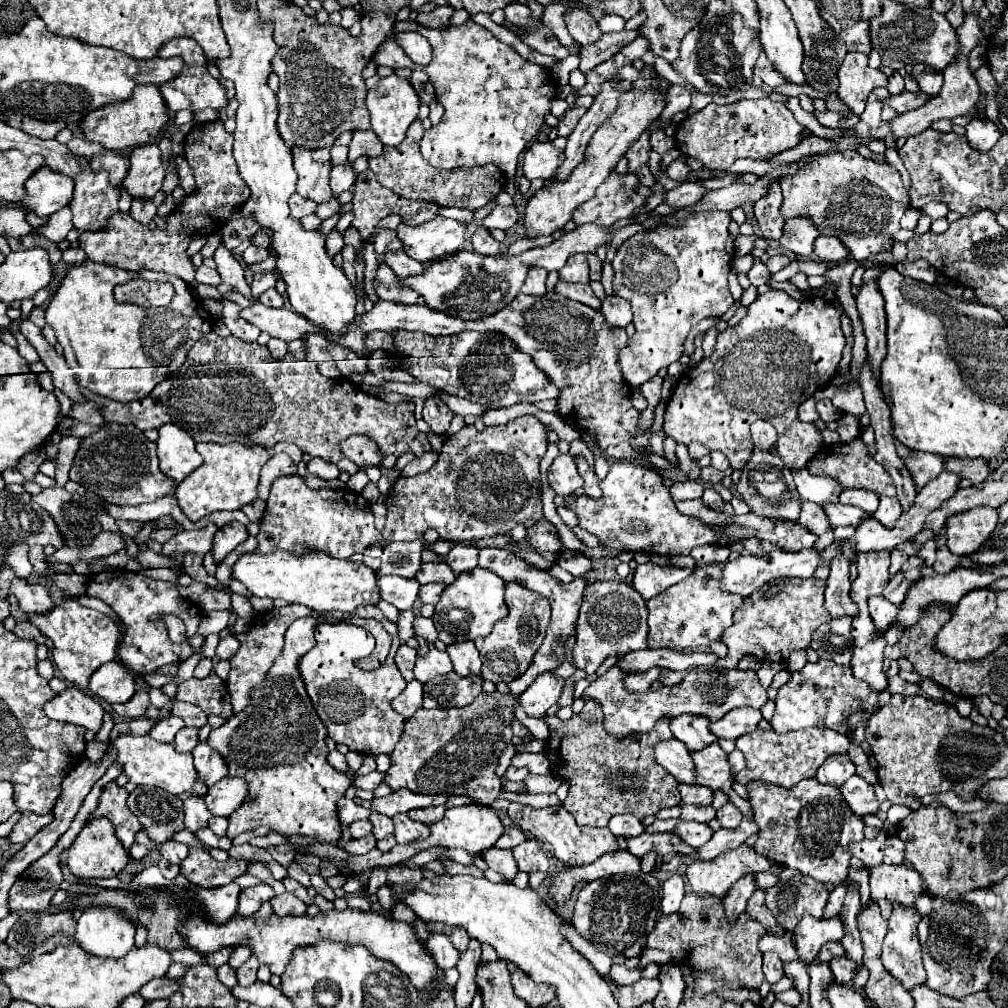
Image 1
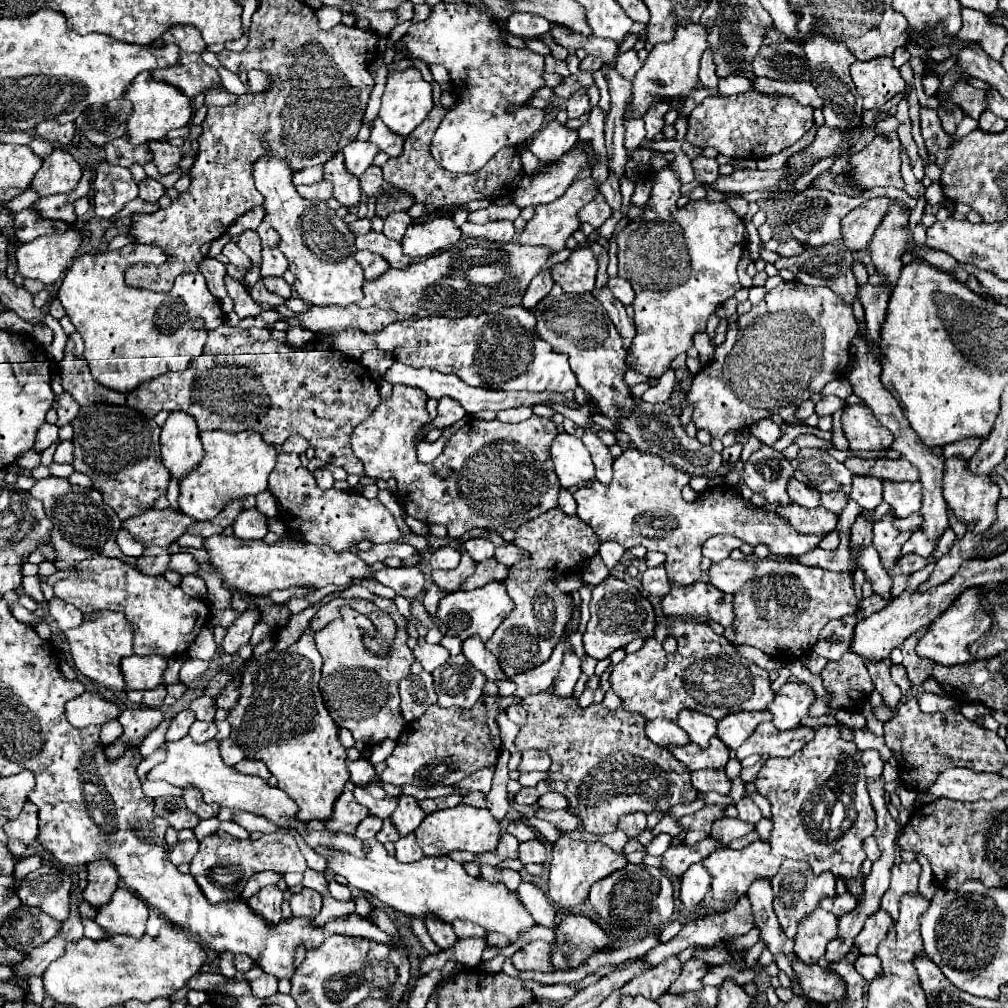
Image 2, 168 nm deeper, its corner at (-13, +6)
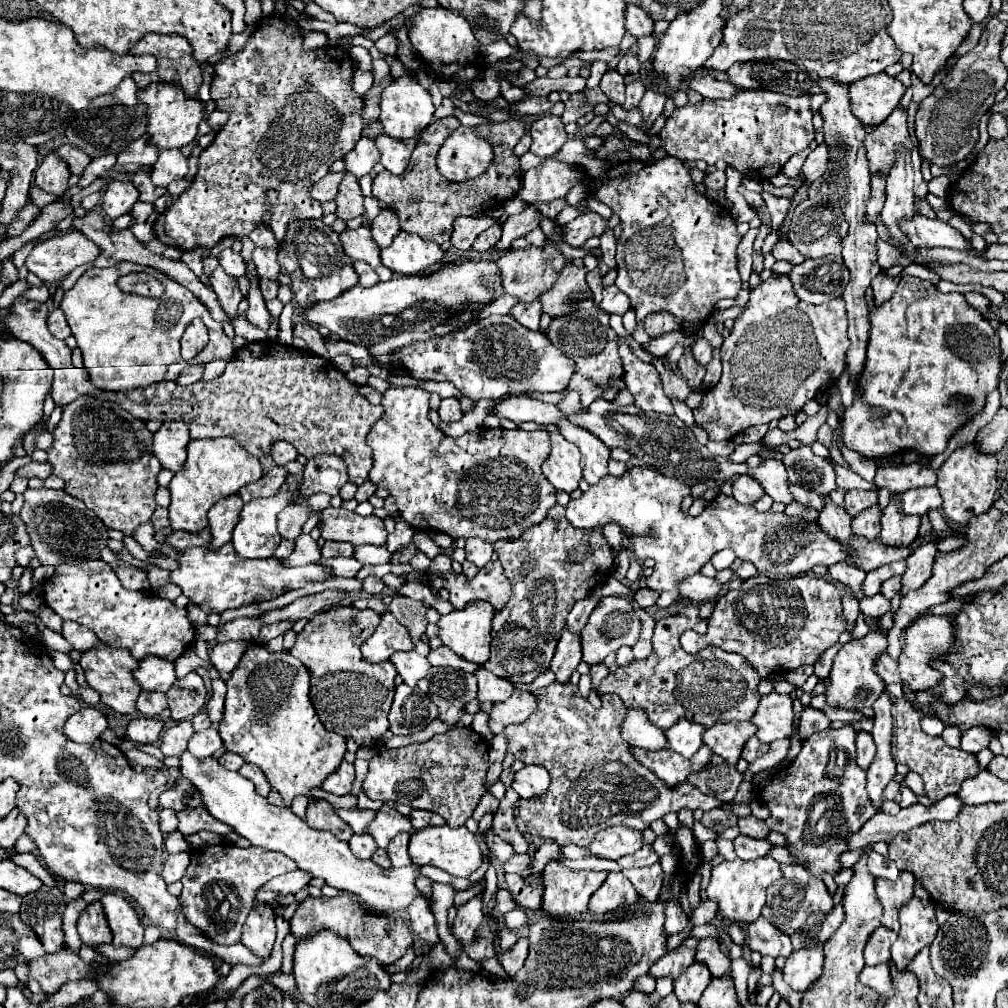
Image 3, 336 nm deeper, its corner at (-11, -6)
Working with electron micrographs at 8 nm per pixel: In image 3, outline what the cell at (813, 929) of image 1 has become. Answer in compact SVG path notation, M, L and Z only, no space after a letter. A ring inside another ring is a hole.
M823 946L793 952L783 968L783 980L797 992L807 992L823 972Z

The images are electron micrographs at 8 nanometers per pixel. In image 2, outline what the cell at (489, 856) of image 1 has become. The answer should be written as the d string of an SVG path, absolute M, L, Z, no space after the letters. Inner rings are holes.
M503 832L497 850L495 850L495 852L489 852L489 854L479 854L477 864L499 866L499 864L505 862L505 860L515 860L515 858L517 858L517 848L519 848L517 838L511 836L511 834L507 834L507 832Z

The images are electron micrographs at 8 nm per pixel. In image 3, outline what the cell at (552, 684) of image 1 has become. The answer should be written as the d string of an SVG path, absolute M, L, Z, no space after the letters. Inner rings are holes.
M563 628L557 652L551 660L551 670L555 674L555 680L561 684L569 682L569 676L573 674L579 662L581 662L581 638L573 634L569 628Z

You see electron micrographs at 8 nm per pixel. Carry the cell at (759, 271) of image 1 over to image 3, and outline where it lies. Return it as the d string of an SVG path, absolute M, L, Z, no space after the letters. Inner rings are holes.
M829 256L821 260L805 260L793 266L789 274L795 294L811 304L823 304L843 294L849 282L849 270L841 256Z

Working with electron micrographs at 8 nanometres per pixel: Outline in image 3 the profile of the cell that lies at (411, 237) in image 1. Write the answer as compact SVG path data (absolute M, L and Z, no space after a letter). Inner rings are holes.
M399 232L389 248L381 248L381 264L395 274L417 276L435 268L443 254L445 252L435 242L423 240L417 234Z

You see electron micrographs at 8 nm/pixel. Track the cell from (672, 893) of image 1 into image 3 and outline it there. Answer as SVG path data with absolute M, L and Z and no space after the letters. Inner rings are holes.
M705 900L701 902L701 906L697 910L693 910L693 924L699 926L699 924L709 924L717 914L717 902L713 900Z

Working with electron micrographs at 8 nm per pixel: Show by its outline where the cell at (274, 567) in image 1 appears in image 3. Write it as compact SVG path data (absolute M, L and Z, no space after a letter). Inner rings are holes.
M223 544L217 550L209 548L189 548L185 552L179 552L177 558L179 568L169 572L169 582L177 584L183 594L197 606L201 606L207 614L211 612L223 612L227 608L241 608L251 604L251 600L269 600L277 594L281 594L283 586L299 588L307 582L325 580L331 578L327 570L319 564L307 564L301 568L285 568L277 558L265 558L265 560L245 560L241 558L233 544Z

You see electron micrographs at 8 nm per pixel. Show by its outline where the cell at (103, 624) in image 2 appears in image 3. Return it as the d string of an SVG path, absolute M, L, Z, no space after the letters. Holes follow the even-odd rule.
M101 642L97 648L83 654L79 664L85 670L87 684L101 694L101 702L105 706L109 706L111 710L115 710L123 716L131 716L137 712L135 702L137 702L137 696L141 692L141 686L137 684L137 680L133 680L133 668L137 668L139 662L129 654L129 650L113 648L113 646Z

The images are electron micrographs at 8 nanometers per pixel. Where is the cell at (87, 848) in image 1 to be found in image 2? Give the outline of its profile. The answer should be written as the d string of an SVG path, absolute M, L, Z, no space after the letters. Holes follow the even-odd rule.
M97 860L95 864L87 864L87 872L89 884L83 890L83 898L99 908L107 904L111 894L117 890L119 874L115 872L115 868L111 868L109 860Z

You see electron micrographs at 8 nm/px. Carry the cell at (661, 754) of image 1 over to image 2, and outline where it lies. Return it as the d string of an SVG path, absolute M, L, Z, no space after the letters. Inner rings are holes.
M649 720L645 734L651 742L655 742L657 746L663 746L663 748L683 746L683 744L691 742L689 736L683 732L683 728L679 728L673 722L667 722L667 720Z

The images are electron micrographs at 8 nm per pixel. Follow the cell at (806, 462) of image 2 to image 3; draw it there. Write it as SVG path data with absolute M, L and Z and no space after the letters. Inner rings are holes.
M799 446L783 454L783 464L787 468L789 482L795 486L801 486L819 496L825 496L837 488L831 464L815 456L809 446Z

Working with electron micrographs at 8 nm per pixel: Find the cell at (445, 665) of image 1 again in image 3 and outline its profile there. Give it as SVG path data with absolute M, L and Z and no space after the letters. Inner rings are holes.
M395 652L389 660L407 686L417 686L417 682L427 676L431 668L429 660L425 656L419 656L417 652Z

